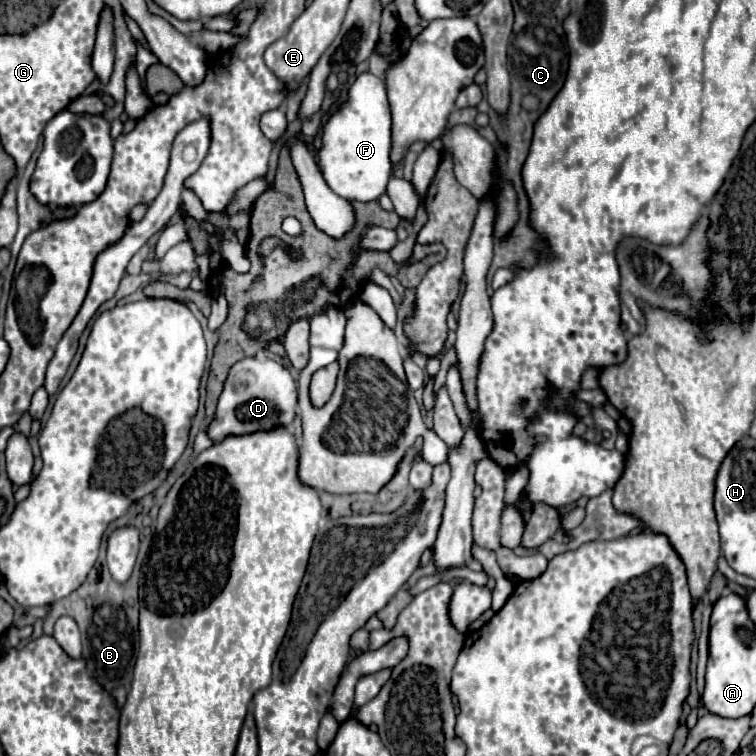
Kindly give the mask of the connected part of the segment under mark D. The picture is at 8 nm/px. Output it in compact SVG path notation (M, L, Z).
M273 358L265 360L239 360L225 382L225 388L217 402L215 420L207 434L213 442L221 442L227 436L245 436L253 432L269 432L275 428L287 428L297 410L297 380L289 366Z

